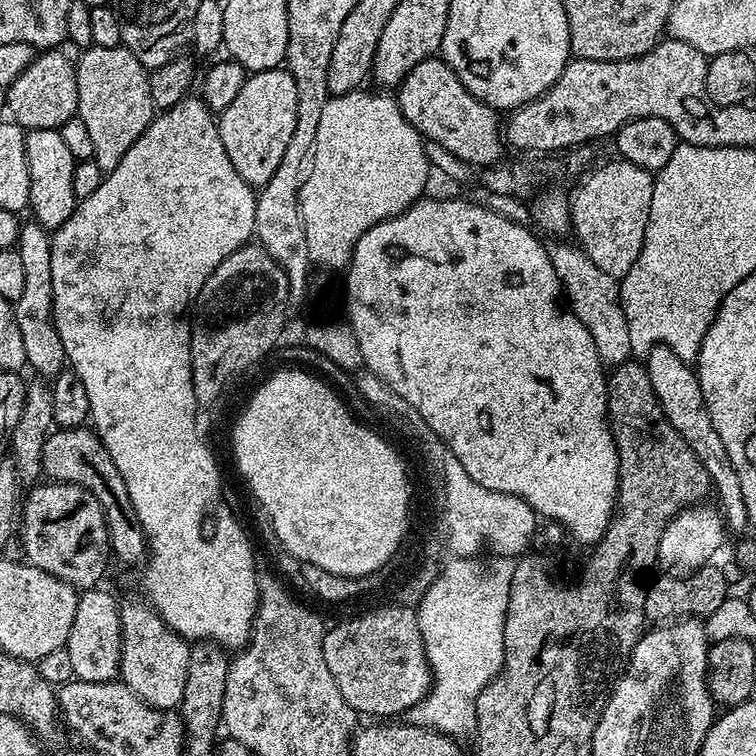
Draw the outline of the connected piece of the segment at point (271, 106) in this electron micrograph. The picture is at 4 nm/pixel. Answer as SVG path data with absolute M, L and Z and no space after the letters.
M284 66L251 73L242 90L238 90L234 102L219 113L222 146L226 146L234 170L238 170L247 184L262 186L274 178L274 170L278 170L278 162L282 162L282 154L286 154L286 146L294 135L297 114L298 90L294 78Z

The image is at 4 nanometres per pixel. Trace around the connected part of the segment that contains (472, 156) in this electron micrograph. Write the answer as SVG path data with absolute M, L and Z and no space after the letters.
M433 58L418 62L410 74L398 85L398 103L402 114L420 131L421 137L437 140L443 148L450 150L459 160L464 161L469 166L475 164L484 164L480 166L492 166L497 163L496 160L503 154L506 149L506 140L502 135L502 120L499 120L497 109L492 108L489 104L483 104L454 74L454 70L443 59Z

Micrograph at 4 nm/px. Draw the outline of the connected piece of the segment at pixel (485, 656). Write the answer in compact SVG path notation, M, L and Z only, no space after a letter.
M452 558L449 564L445 563L436 581L426 590L426 594L418 605L418 615L420 618L420 633L422 634L422 642L426 650L426 658L428 659L428 668L432 671L432 686L428 689L424 699L416 703L415 706L409 708L406 716L413 724L417 724L420 728L431 728L433 732L441 732L443 736L451 736L453 738L461 738L460 736L471 737L476 732L476 699L478 694L492 679L498 675L500 668L504 665L504 619L506 618L506 610L508 609L508 580L500 572L491 572L488 568L483 568L477 561L472 558Z

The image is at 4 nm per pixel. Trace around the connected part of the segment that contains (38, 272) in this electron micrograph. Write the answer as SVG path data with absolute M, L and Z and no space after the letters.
M35 222L21 223L20 236L14 247L18 254L22 254L24 270L22 298L14 301L14 307L18 330L22 334L22 346L26 350L26 364L29 369L32 367L40 375L37 377L55 378L58 373L65 371L68 355L62 346L62 338L58 338L56 319L52 316L54 282L50 278L52 238L49 229Z

